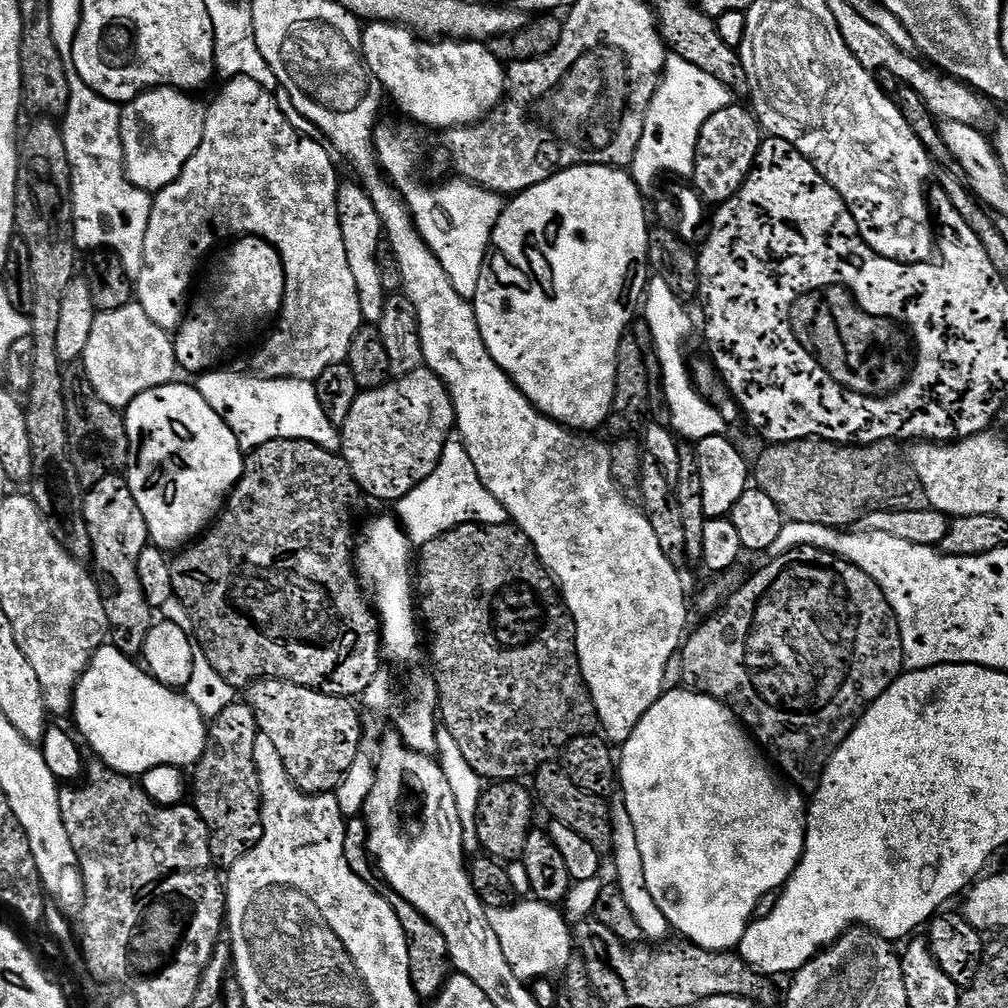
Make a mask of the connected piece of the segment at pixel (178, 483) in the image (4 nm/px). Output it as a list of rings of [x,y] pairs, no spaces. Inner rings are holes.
[[[180,383],[163,384],[154,390],[146,390],[146,394],[138,394],[138,398],[134,398],[134,402],[130,402],[124,412],[124,425],[126,426],[126,434],[128,435],[128,450],[130,453],[126,469],[126,479],[130,490],[134,494],[134,502],[138,502],[138,510],[142,510],[142,518],[146,518],[149,541],[155,547],[165,550],[183,549],[185,546],[193,543],[217,519],[222,505],[232,495],[233,488],[235,488],[237,482],[242,478],[244,457],[246,455],[245,449],[240,447],[234,430],[230,430],[230,426],[226,426],[226,422],[214,410],[214,406],[210,406],[210,402],[206,402],[206,398],[201,394],[199,387],[192,385],[191,388],[188,384]]]

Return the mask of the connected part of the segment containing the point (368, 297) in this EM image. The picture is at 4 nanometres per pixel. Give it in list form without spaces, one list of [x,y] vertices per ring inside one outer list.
[[[341,183],[336,189],[338,206],[338,226],[342,226],[342,242],[346,242],[346,259],[350,261],[350,270],[354,273],[354,286],[358,286],[358,306],[362,306],[364,324],[379,325],[386,299],[386,290],[382,286],[380,273],[380,255],[384,224],[374,210],[374,202],[359,183]]]

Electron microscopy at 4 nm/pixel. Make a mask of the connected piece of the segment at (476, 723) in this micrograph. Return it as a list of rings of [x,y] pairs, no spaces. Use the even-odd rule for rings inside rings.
[[[463,524],[422,545],[418,552],[418,575],[414,580],[418,597],[418,612],[428,623],[428,636],[432,639],[432,667],[430,673],[436,680],[440,695],[438,716],[447,735],[458,742],[458,750],[470,762],[476,773],[488,782],[516,782],[520,776],[531,777],[543,764],[551,764],[563,753],[565,746],[579,736],[591,736],[600,728],[600,719],[592,701],[590,690],[582,678],[576,653],[576,628],[560,595],[555,580],[540,563],[534,546],[515,524]]]

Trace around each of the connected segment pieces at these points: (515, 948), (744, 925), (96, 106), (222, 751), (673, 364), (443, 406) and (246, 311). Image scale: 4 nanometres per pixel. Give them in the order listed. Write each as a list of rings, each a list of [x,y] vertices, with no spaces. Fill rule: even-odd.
[[[524,898],[508,908],[489,908],[488,921],[490,930],[498,934],[498,942],[502,945],[502,954],[506,954],[506,962],[510,962],[510,970],[518,974],[525,982],[535,982],[545,978],[555,977],[555,972],[563,973],[574,960],[574,932],[568,928],[568,920],[560,913],[561,909],[554,904],[547,904],[535,898]]]
[[[695,690],[679,691],[665,691],[658,702],[654,702],[654,706],[642,714],[642,722],[634,726],[634,734],[630,734],[628,741],[619,749],[618,788],[630,814],[630,822],[634,822],[634,834],[638,834],[638,850],[642,850],[642,866],[646,870],[646,890],[650,890],[654,902],[658,902],[658,910],[666,914],[669,929],[673,933],[681,932],[684,935],[681,937],[687,943],[697,944],[700,948],[711,952],[730,952],[739,945],[764,899],[779,893],[798,866],[804,849],[804,835],[808,829],[808,804],[805,793],[799,788],[783,788],[776,781],[777,773],[769,757],[727,706],[713,696],[703,696]]]
[[[75,70],[68,73],[68,85],[70,98],[62,117],[62,131],[68,164],[72,168],[72,221],[77,249],[109,248],[110,251],[116,252],[115,259],[124,267],[126,274],[134,278],[142,274],[146,226],[150,226],[153,193],[144,192],[138,186],[130,184],[128,176],[124,173],[124,151],[120,133],[121,105],[110,102],[94,90],[90,90],[90,86],[86,86],[82,78],[78,78]]]
[[[247,702],[226,706],[226,710],[211,721],[208,745],[190,776],[190,800],[202,822],[206,822],[212,863],[220,870],[232,868],[264,833],[258,766],[254,766],[257,735],[254,710]]]
[[[657,275],[649,279],[642,308],[643,304],[644,316],[648,319],[648,332],[652,335],[652,344],[656,347],[657,358],[660,359],[660,376],[664,379],[664,400],[668,403],[669,414],[672,415],[672,431],[688,442],[725,435],[725,413],[719,408],[713,408],[692,382],[690,356],[684,353],[684,347],[692,336],[692,320],[684,309],[687,307],[676,297],[674,290],[670,290],[670,286],[666,286],[666,282],[662,282],[662,278]]]
[[[422,366],[409,376],[361,391],[340,428],[340,452],[363,495],[365,492],[376,500],[395,502],[434,474],[455,427],[456,411],[446,386]]]
[[[242,236],[233,239],[227,248],[228,253],[217,262],[216,269],[212,272],[212,281],[204,296],[197,300],[195,297],[190,315],[175,333],[176,363],[183,371],[185,368],[188,372],[207,373],[217,363],[215,360],[220,356],[220,348],[230,347],[232,340],[238,339],[243,332],[250,331],[255,324],[268,319],[271,321],[279,313],[284,301],[284,263],[274,245],[257,236]]]

